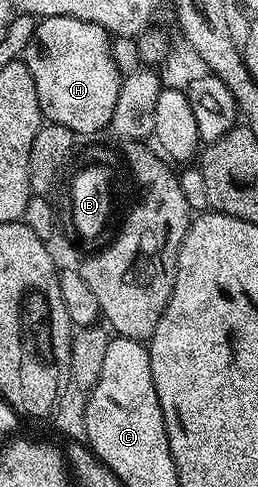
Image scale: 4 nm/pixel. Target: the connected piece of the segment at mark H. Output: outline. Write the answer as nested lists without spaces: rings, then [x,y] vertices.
[[[45,16],[27,44],[25,63],[37,86],[37,102],[52,124],[69,126],[80,137],[108,127],[121,77],[111,57],[112,37],[93,22],[72,16]]]

